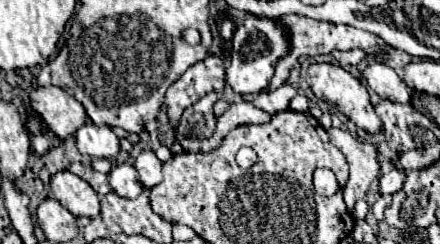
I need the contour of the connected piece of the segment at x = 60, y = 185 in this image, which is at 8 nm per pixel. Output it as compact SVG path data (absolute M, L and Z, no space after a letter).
M61 171L51 177L51 195L73 215L97 217L99 215L99 197L93 187L71 171Z

